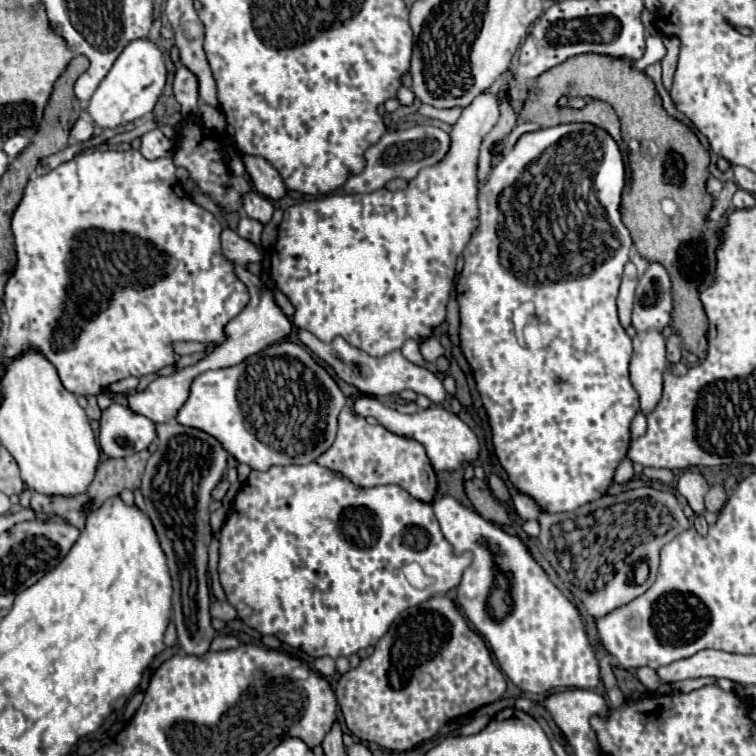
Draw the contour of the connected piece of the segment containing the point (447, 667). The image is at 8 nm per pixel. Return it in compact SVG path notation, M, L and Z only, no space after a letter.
M435 595L429 601L403 611L393 621L391 629L377 641L373 655L365 657L357 669L349 669L341 675L335 693L345 723L359 741L373 741L391 751L409 751L415 745L433 739L445 723L467 717L479 707L501 699L505 689L505 675L493 665L483 639L469 629L449 597Z

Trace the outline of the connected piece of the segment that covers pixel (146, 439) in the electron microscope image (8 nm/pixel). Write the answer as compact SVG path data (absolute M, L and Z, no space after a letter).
M113 403L101 415L99 445L109 457L129 457L137 451L147 449L157 439L157 425L131 413L125 405Z

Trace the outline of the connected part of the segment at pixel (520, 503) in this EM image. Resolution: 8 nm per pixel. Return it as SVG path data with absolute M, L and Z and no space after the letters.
M521 491L513 497L513 505L515 505L515 511L521 519L537 519L543 513L541 507L535 503L535 499L529 497L527 493L521 493Z

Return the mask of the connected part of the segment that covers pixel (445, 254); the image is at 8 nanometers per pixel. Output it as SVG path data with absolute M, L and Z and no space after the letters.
M491 93L479 95L467 109L463 109L459 121L453 125L451 131L451 153L439 163L433 165L431 169L421 169L415 179L409 181L407 189L401 191L389 191L389 189L379 189L367 195L327 195L323 199L313 199L313 201L303 201L299 205L293 205L285 211L283 221L279 225L279 237L275 243L275 249L271 253L271 275L277 283L277 287L289 297L289 301L295 307L295 317L293 325L299 329L307 329L313 335L317 335L321 341L331 343L335 337L343 337L349 345L375 355L383 357L389 351L401 349L405 339L427 339L435 327L439 327L445 321L445 307L449 301L449 293L453 289L453 279L455 279L455 259L461 255L463 247L467 245L467 239L471 235L471 229L475 229L475 217L477 217L477 155L479 155L479 145L481 139L495 127L499 121L499 109L497 109L497 97Z

